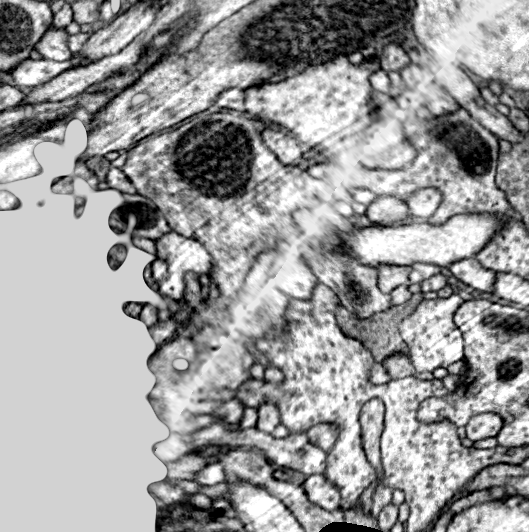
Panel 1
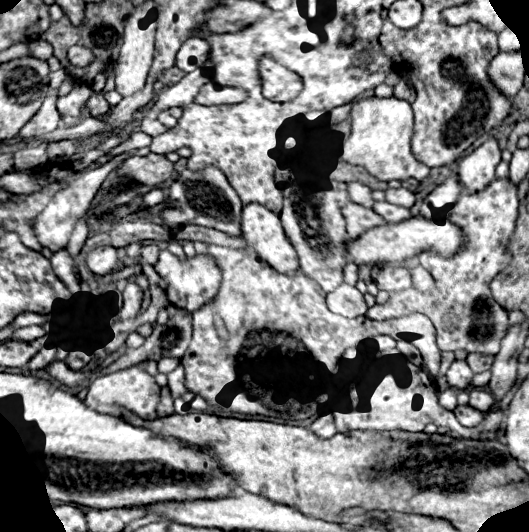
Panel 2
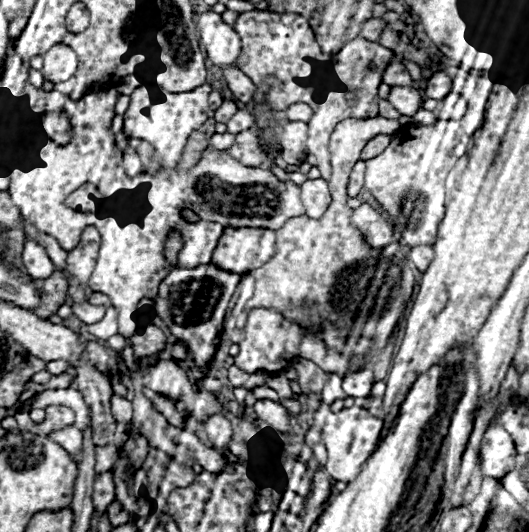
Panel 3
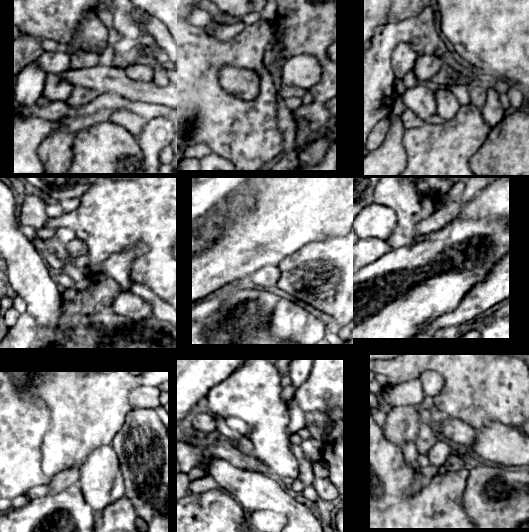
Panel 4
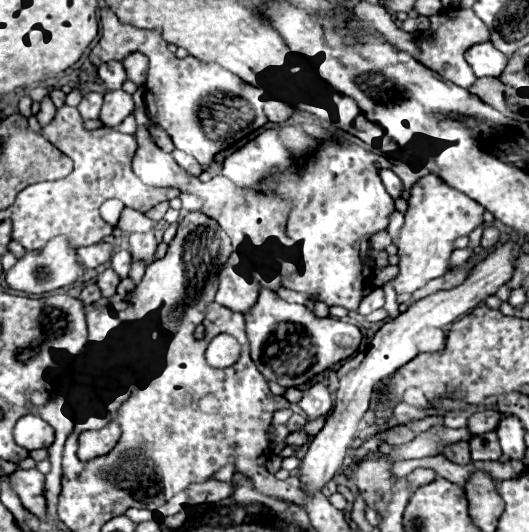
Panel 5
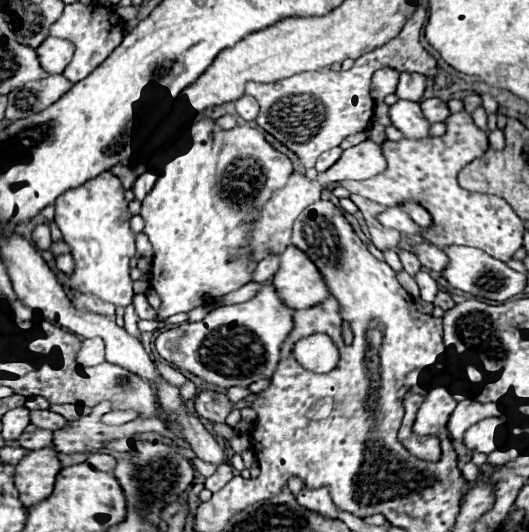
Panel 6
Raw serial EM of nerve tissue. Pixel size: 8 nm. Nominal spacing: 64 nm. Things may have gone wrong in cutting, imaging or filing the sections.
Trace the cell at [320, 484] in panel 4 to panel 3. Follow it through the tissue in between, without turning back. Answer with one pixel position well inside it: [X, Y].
[236, 378]

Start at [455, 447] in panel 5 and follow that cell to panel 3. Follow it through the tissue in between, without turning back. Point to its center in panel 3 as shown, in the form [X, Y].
[103, 491]

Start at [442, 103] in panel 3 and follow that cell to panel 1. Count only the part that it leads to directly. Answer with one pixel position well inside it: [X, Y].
[395, 56]

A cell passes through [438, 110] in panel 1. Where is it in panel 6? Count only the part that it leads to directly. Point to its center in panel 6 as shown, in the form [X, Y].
[435, 110]

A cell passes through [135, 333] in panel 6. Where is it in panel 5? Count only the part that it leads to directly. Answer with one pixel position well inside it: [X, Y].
[390, 298]

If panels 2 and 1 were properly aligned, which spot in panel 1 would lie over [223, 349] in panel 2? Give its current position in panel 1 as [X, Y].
[176, 189]

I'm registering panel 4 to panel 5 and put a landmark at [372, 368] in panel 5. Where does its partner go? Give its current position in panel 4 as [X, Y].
[170, 9]

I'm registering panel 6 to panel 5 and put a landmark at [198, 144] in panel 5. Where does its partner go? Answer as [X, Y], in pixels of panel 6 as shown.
[316, 141]

